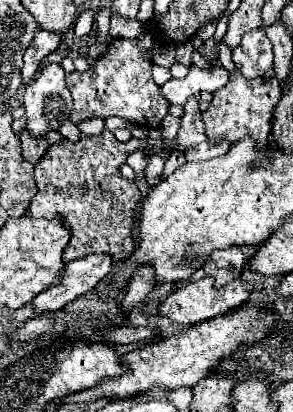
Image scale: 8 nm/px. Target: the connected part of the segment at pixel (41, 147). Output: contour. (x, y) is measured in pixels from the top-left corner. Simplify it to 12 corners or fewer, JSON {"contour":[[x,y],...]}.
{"contour":[[23,128],[21,140],[23,156],[37,164],[47,148],[61,138],[57,130],[45,136],[29,136]]}

